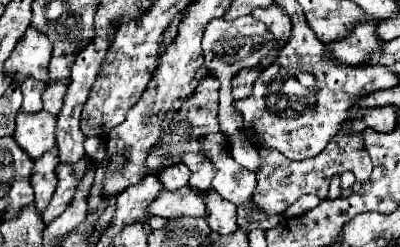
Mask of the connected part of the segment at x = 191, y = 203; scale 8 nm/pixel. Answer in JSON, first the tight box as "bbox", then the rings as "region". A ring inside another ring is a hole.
{"bbox":[146,187,206,217],"region":[[[182,187],[176,191],[168,191],[162,189],[158,193],[158,197],[150,203],[150,207],[146,209],[148,217],[186,217],[186,215],[194,215],[194,217],[206,217],[206,205],[204,199],[192,191],[190,187]]]}

